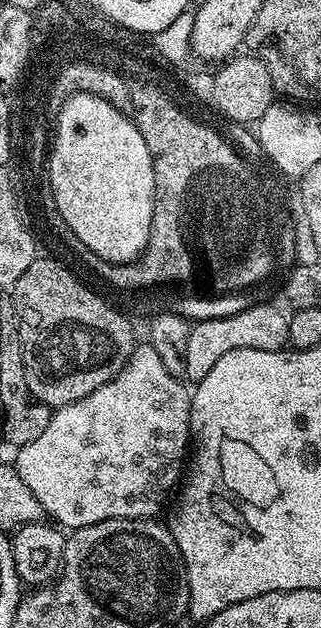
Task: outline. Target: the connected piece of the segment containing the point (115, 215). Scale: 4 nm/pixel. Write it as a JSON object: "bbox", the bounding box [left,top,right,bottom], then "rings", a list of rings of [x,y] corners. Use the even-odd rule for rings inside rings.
{"bbox":[47,91,155,263],"rings":[[[87,91],[76,92],[64,100],[57,115],[57,128],[51,131],[47,172],[50,192],[63,221],[79,241],[108,263],[132,263],[141,253],[151,234],[155,173],[153,158],[143,141],[143,133],[126,115],[119,113],[107,100]]]}

